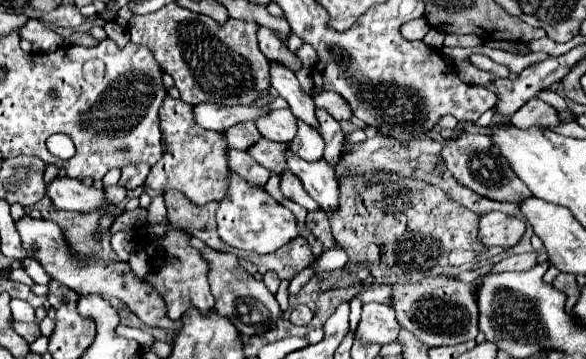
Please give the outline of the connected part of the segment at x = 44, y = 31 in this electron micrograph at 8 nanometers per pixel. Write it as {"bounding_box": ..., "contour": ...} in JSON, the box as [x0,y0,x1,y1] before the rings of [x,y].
{"bounding_box":[21,19,63,53],"contour":[[[37,19],[27,21],[27,25],[21,31],[21,37],[31,41],[33,51],[37,51],[37,53],[55,51],[63,43],[63,39],[51,27],[47,27],[43,21],[37,21]]]}

